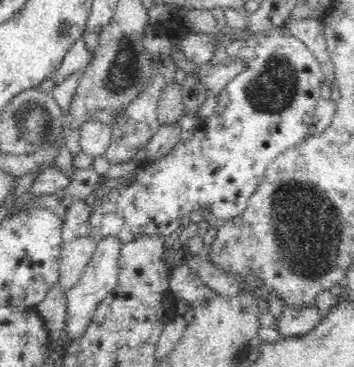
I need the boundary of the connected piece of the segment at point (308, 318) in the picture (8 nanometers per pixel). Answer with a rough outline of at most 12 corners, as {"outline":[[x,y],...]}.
{"outline":[[315,304],[287,306],[281,337],[305,335],[322,317]]}

